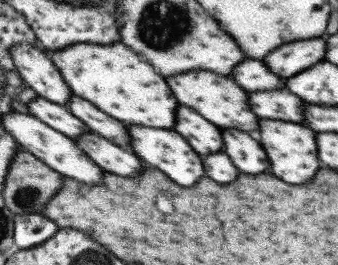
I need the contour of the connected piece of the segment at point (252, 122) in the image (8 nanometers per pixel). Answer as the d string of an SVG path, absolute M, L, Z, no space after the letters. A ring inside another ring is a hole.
M190 71L190 73L168 77L168 85L172 87L179 103L199 111L200 115L218 127L241 129L254 135L257 140L260 139L259 125L262 119L252 111L249 91L240 87L236 81L232 81L231 77L228 79L228 76L212 71Z

